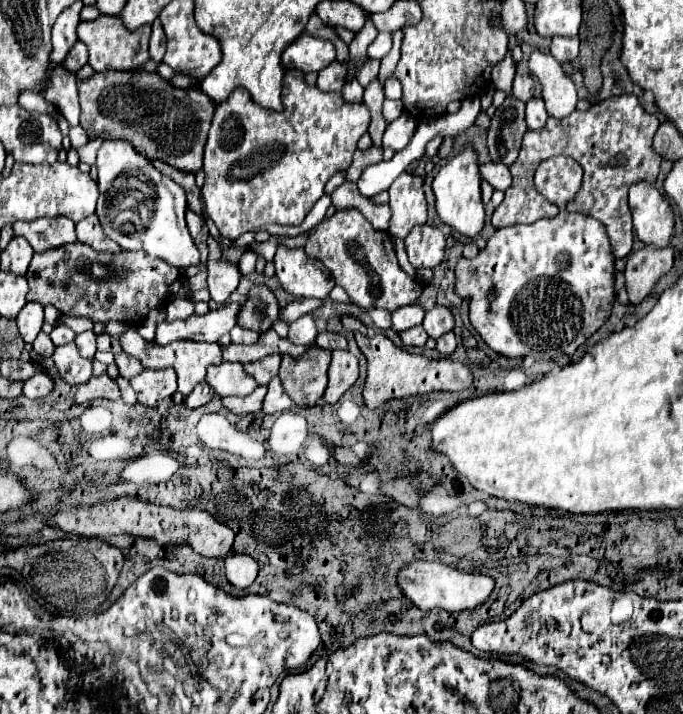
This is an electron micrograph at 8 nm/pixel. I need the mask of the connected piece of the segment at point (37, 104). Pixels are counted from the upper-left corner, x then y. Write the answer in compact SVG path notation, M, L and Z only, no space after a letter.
M23 91L19 95L19 105L25 107L27 111L41 111L41 113L47 113L51 117L57 115L55 107L51 107L43 97L39 97L39 93L31 93L31 91Z

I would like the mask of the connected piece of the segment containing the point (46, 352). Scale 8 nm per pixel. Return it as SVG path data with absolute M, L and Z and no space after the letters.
M41 331L41 333L37 335L37 339L33 341L33 351L35 351L37 355L41 355L41 357L51 357L53 351L55 351L55 345L53 345L51 337Z

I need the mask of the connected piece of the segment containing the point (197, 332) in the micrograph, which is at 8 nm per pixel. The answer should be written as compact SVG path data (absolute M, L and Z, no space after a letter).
M227 303L215 311L205 315L191 315L189 319L161 323L157 327L155 341L159 345L167 345L179 339L191 341L217 341L221 335L229 333L237 325L237 317L243 303Z

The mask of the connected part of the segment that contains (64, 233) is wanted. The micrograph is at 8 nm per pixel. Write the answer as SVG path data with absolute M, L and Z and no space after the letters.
M41 217L35 221L17 221L13 225L17 237L25 237L35 253L75 243L75 223L69 217Z

